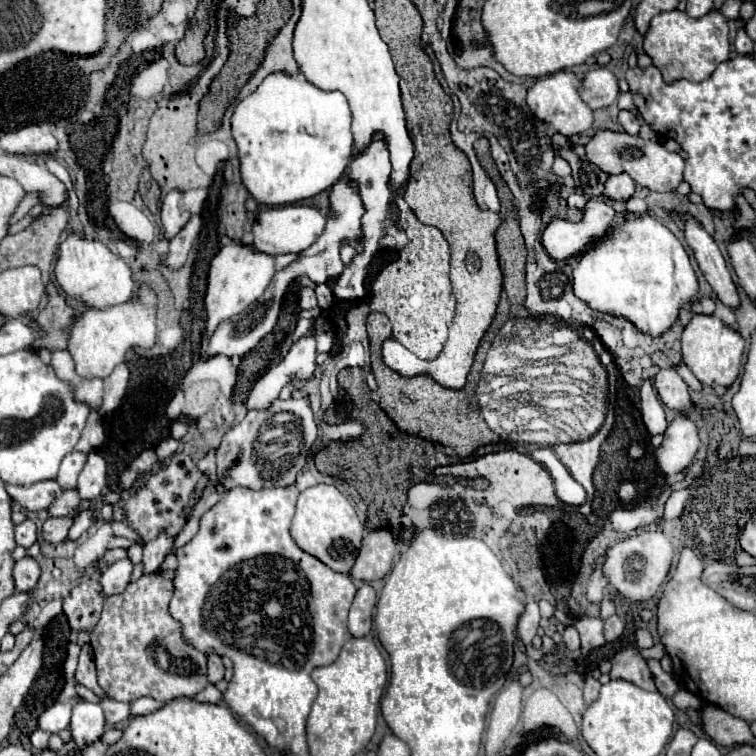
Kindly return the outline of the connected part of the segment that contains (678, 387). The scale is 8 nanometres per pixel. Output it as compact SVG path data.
M660 368L654 376L654 388L658 390L660 400L672 410L686 410L690 408L690 394L686 382L674 368Z

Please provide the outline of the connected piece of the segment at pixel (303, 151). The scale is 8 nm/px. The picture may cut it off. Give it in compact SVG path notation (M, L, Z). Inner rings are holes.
M286 72L268 74L250 96L236 104L230 124L232 138L238 146L242 184L260 204L268 206L284 206L328 190L346 174L348 162L354 154L354 136L350 130L352 114L348 100L342 92L324 92L316 88L304 76L298 76L296 80Z

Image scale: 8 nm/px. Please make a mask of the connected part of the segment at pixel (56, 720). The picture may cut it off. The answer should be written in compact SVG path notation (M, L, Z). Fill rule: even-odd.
M70 702L68 704L54 704L42 712L42 716L38 718L38 728L46 730L50 734L58 734L60 730L68 728L70 712L72 712Z

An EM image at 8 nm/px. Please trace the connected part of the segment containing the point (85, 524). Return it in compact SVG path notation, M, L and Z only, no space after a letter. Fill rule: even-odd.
M90 509L84 510L80 515L81 516L75 519L68 533L68 537L72 541L77 540L82 535L83 531L87 531L93 524L93 512Z

